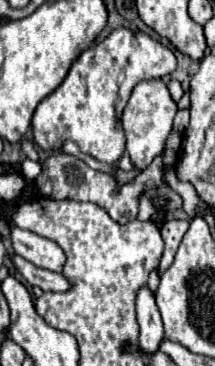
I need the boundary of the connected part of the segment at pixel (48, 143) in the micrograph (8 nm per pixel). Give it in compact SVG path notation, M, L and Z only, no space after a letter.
M116 28L102 42L86 48L72 64L64 82L38 104L32 116L34 144L50 152L60 148L64 140L72 140L84 154L106 164L118 164L126 148L120 116L132 88L144 80L164 78L174 70L176 56L170 48L144 32Z

